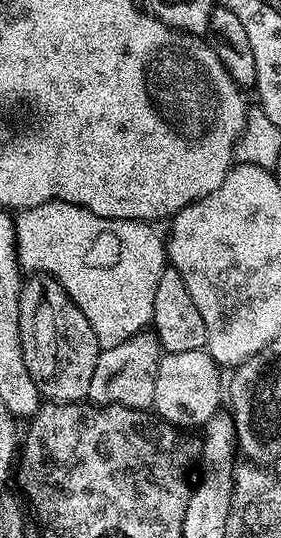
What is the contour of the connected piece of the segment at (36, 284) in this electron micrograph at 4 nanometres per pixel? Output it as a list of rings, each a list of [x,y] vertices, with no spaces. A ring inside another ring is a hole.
[[[34,273],[23,282],[20,293],[20,341],[24,349],[24,365],[28,365],[28,373],[32,373],[32,381],[36,381],[36,389],[42,394],[43,400],[77,403],[86,399],[100,350],[98,338],[92,325],[88,325],[88,317],[80,313],[72,297],[68,297],[66,290],[50,275]]]

